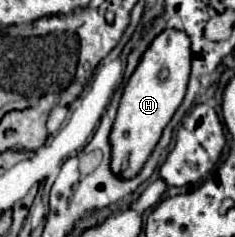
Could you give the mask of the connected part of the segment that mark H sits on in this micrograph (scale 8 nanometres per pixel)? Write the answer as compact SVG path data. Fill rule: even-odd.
M165 28L161 34L153 38L149 48L143 52L135 72L127 80L121 96L121 104L117 110L117 118L111 130L111 170L113 174L119 174L121 178L133 178L143 162L149 158L151 150L155 148L155 142L159 140L159 134L183 102L189 74L191 74L191 40L185 34L185 30ZM161 70L169 70L167 80L161 80Z

